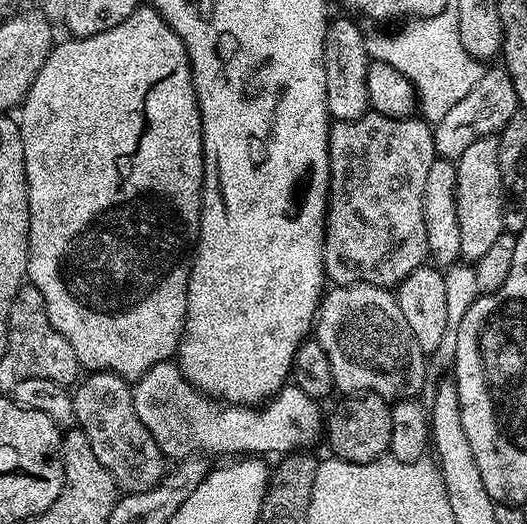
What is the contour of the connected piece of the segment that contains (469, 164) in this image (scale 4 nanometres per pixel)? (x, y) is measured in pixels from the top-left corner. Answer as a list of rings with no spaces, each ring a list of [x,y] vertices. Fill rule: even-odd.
[[[498,135],[477,138],[477,142],[466,148],[454,161],[457,174],[457,226],[461,233],[461,257],[464,261],[474,262],[493,247],[493,241],[501,238],[504,232],[503,210],[505,193],[503,175],[499,165]]]

